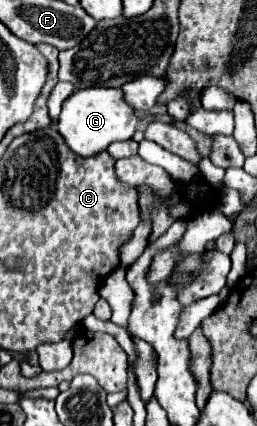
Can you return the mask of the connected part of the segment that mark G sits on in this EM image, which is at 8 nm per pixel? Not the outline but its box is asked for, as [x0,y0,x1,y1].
[57,88,139,158]

